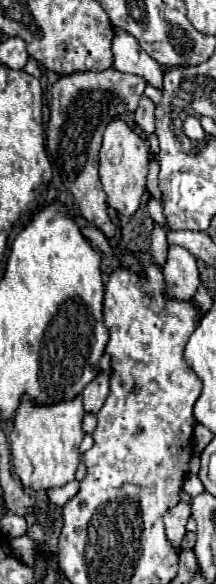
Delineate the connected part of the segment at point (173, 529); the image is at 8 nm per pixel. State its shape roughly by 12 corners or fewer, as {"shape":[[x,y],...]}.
{"shape":[[179,502],[165,514],[165,530],[175,552],[181,552],[189,504]]}

